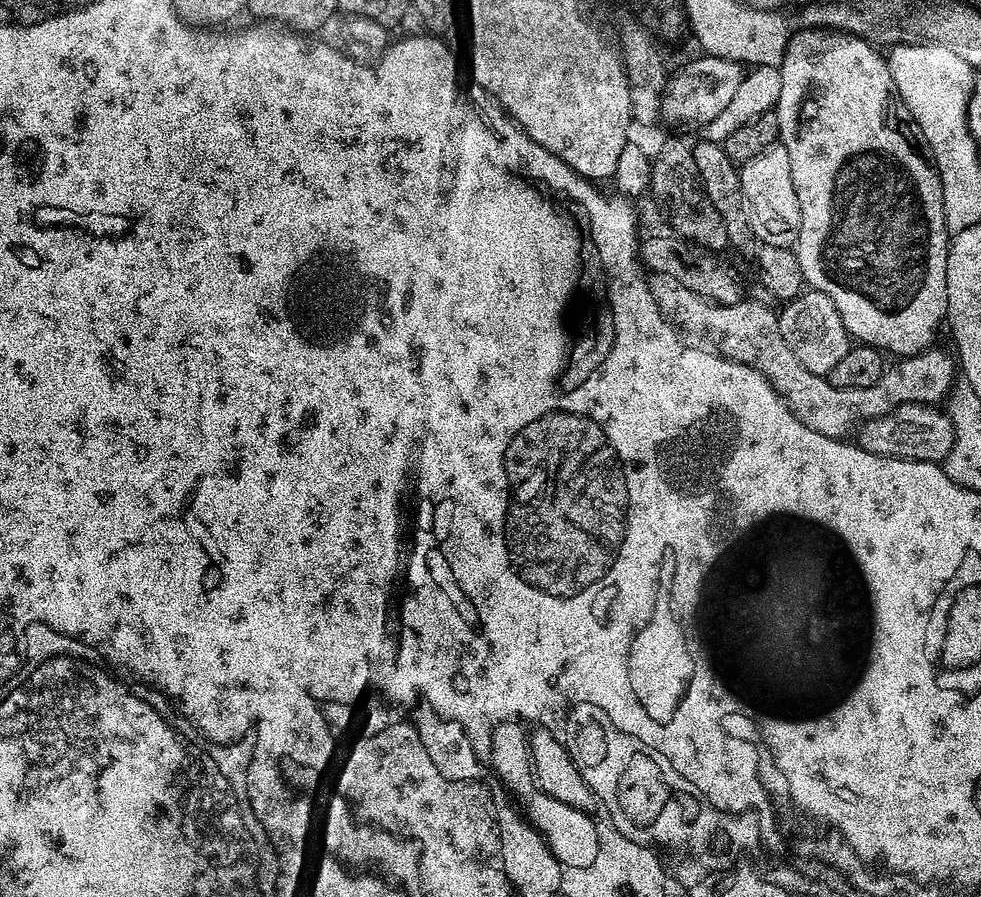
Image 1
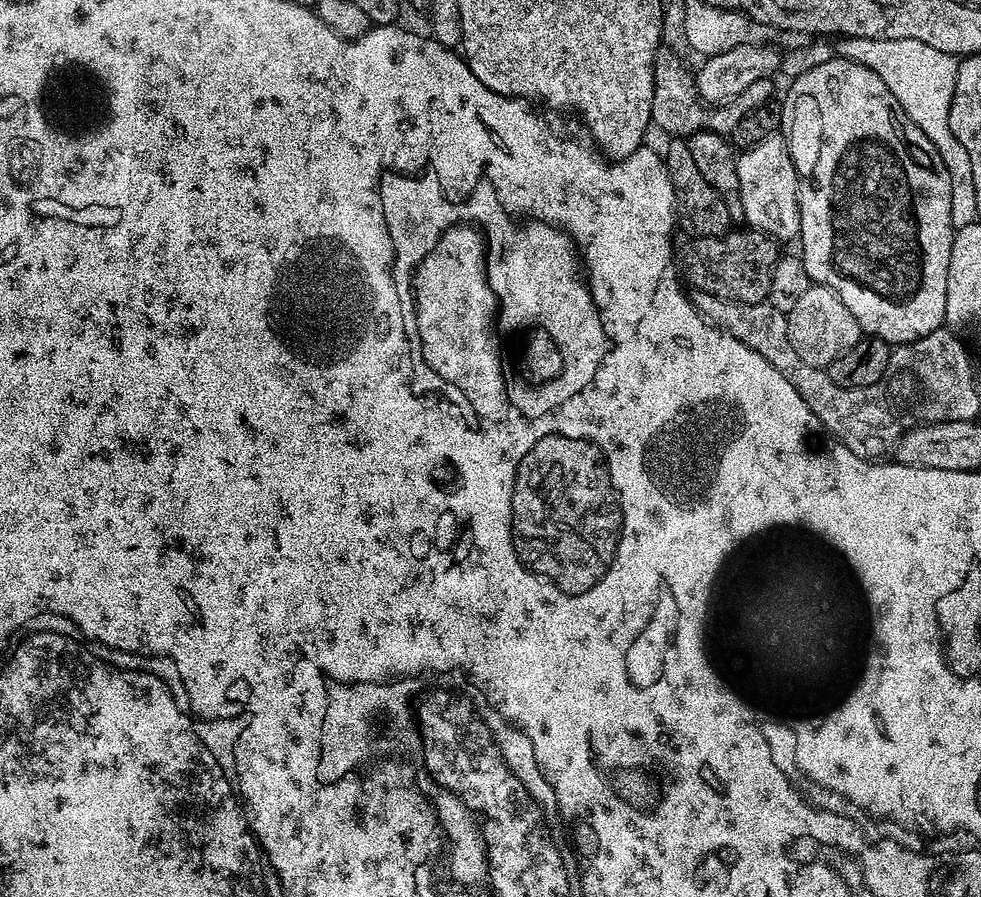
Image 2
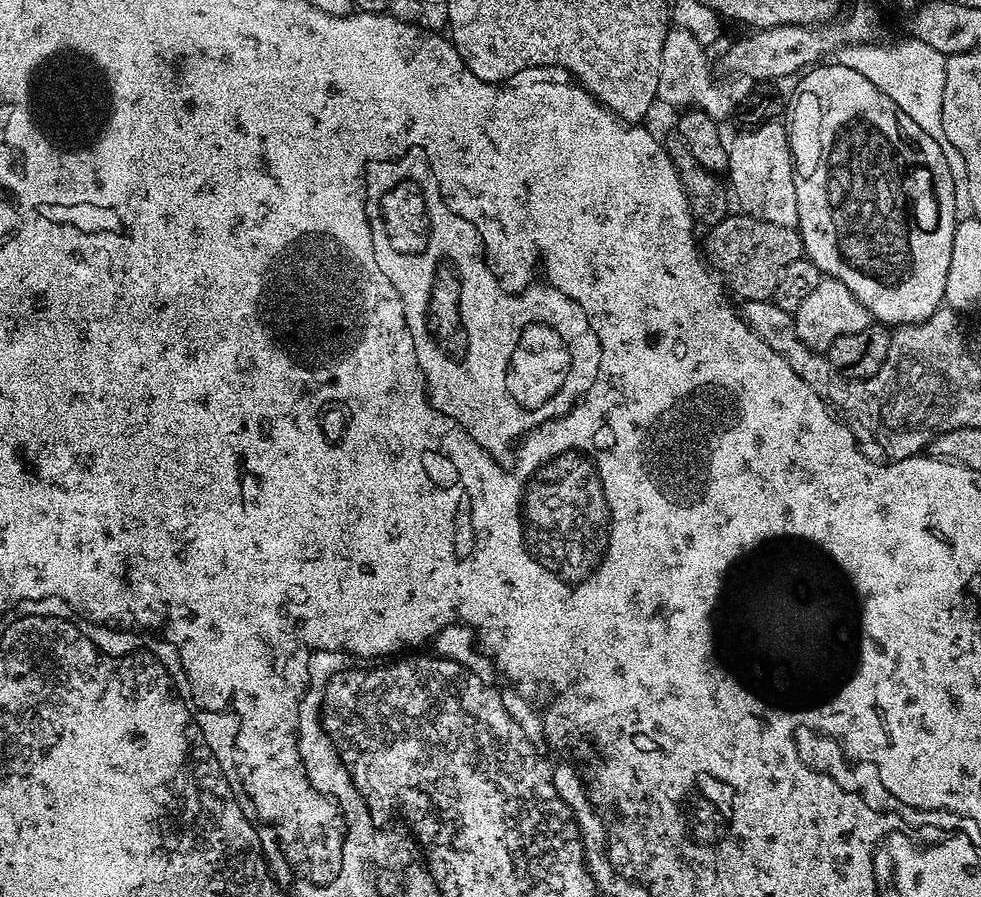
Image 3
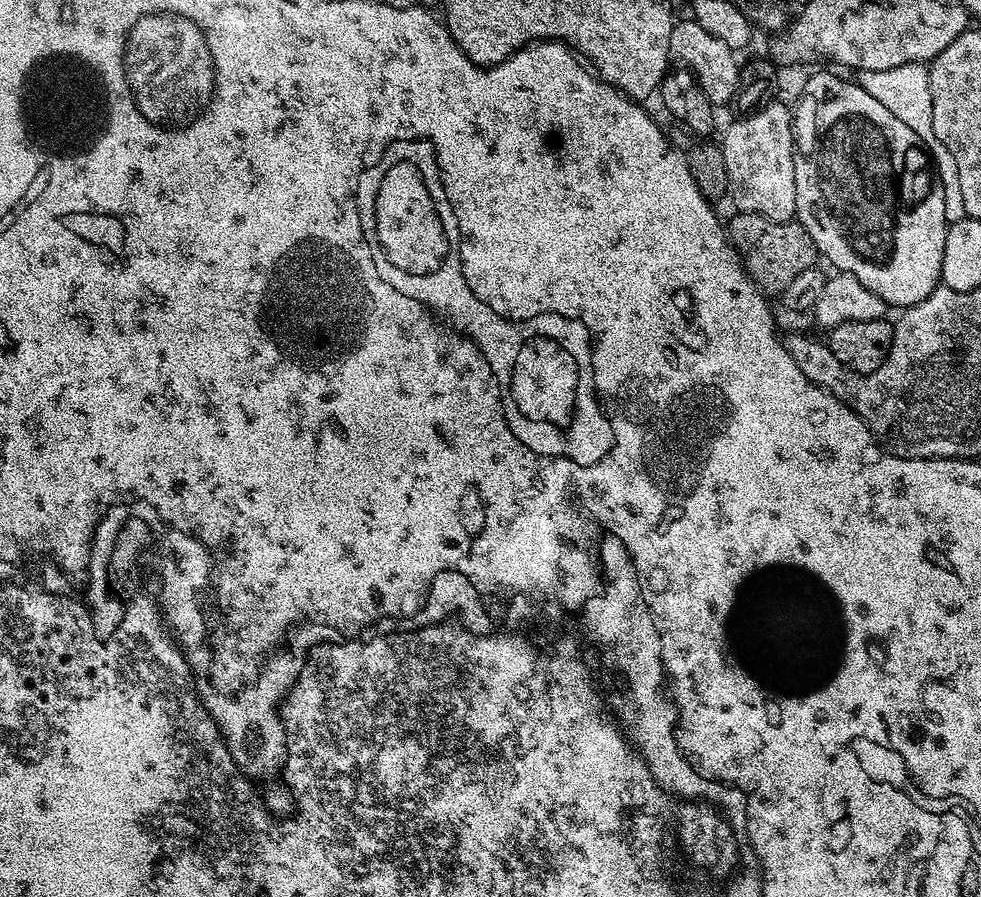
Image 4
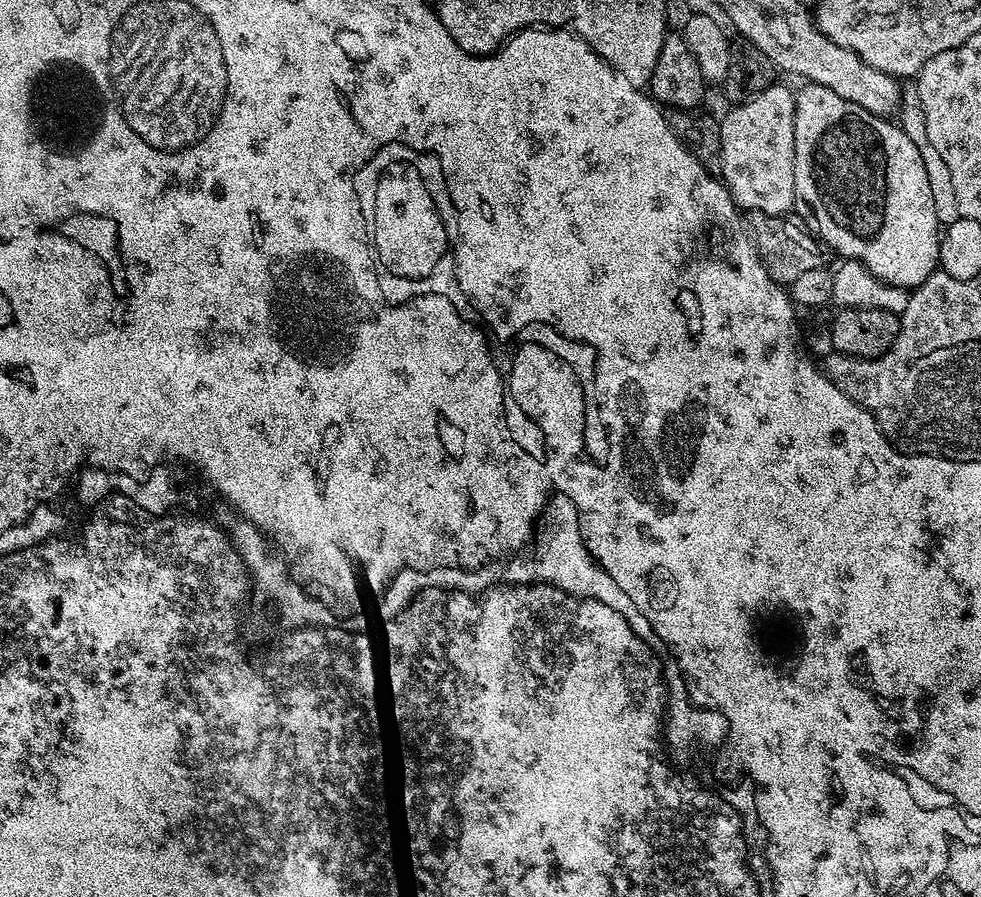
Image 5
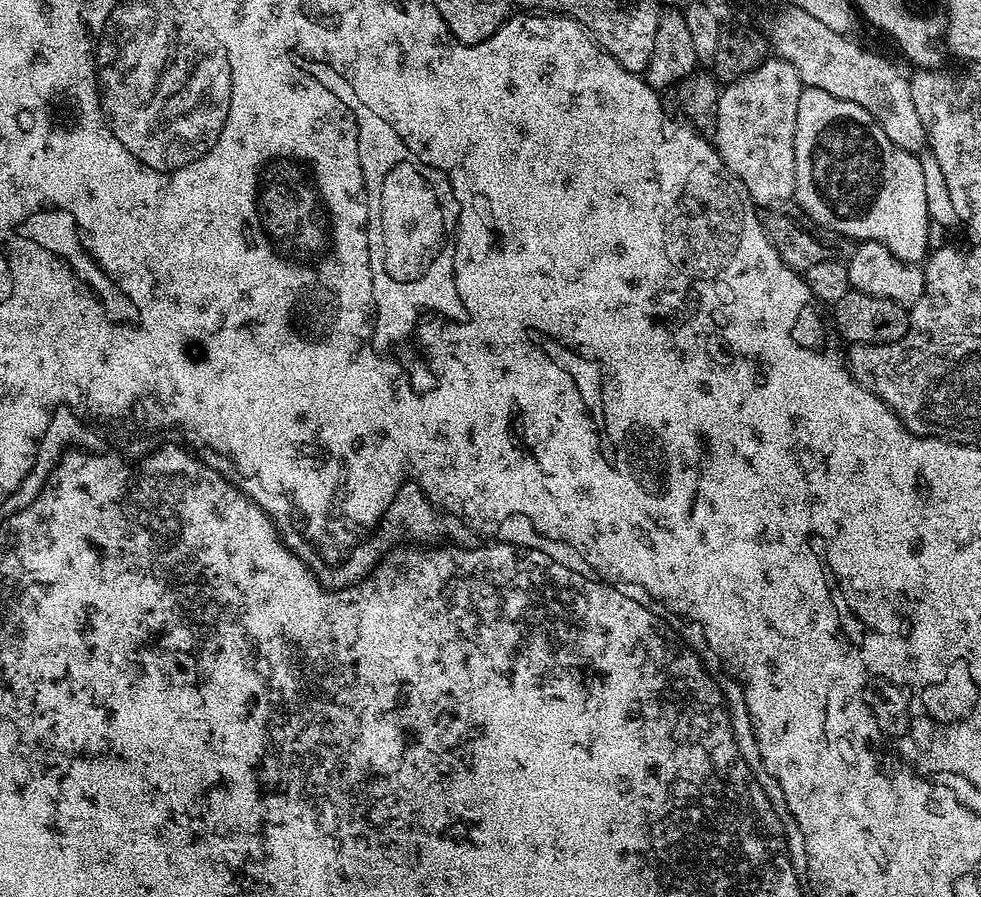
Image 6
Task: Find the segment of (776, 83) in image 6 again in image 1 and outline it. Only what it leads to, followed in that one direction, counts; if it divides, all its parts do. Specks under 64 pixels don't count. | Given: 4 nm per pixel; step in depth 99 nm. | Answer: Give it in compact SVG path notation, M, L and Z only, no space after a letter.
M776 143L773 148L758 154L758 158L750 158L740 168L742 190L746 194L746 202L750 206L750 222L754 226L754 234L760 244L792 248L802 230L802 210L798 210L798 194L794 194L794 178L790 174L790 154L786 154L783 144Z

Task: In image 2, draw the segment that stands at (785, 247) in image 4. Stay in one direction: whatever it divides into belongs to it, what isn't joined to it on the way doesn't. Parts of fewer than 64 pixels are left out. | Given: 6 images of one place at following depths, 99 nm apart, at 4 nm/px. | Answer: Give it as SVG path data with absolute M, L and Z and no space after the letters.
M729 230L725 236L697 236L682 256L682 276L693 289L709 292L719 300L762 304L770 294L770 278L782 255L781 245L765 232Z

